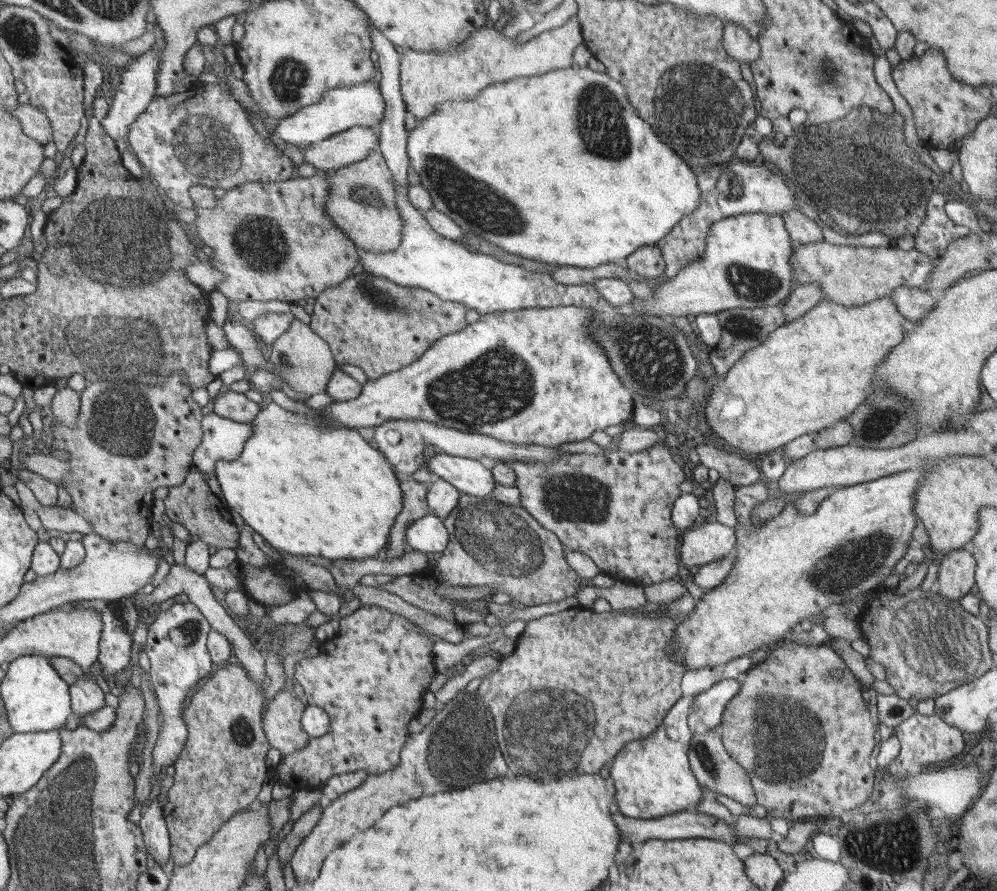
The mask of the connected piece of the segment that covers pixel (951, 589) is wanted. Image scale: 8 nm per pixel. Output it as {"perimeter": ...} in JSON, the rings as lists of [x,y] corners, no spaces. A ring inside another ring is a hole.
{"perimeter":[[[964,548],[942,553],[940,558],[935,590],[958,603],[974,586],[976,559]]]}

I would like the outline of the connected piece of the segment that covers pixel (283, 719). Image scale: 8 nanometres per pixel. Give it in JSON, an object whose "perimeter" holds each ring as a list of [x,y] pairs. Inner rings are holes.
{"perimeter":[[[282,689],[270,699],[264,714],[264,733],[272,748],[280,750],[282,755],[292,754],[309,743],[311,737],[300,724],[304,711],[304,704],[292,690]]]}

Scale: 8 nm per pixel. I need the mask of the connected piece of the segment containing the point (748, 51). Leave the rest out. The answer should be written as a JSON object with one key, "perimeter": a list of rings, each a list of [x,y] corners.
{"perimeter":[[[724,22],[724,49],[739,62],[751,64],[761,55],[759,42],[748,35],[748,31],[739,24]]]}

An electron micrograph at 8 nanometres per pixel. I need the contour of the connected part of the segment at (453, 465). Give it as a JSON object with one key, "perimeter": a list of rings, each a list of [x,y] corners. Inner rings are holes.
{"perimeter":[[[444,453],[430,459],[424,456],[424,466],[429,468],[434,479],[446,480],[454,485],[459,493],[488,498],[496,488],[497,482],[491,470],[484,468],[478,460]]]}

